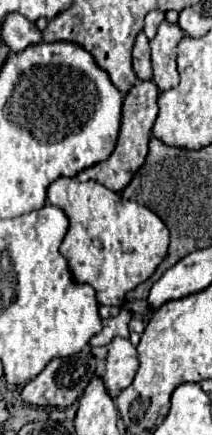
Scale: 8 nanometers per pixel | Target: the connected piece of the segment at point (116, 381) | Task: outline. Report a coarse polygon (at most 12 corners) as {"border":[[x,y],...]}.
{"border":[[129,339],[107,347],[103,381],[109,397],[131,385],[139,363]]}

